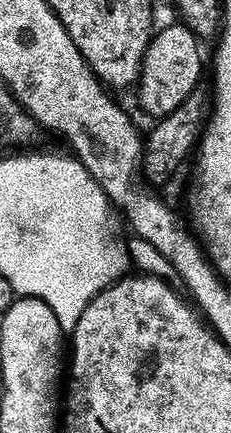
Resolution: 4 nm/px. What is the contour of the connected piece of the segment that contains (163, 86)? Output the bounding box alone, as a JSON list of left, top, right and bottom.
[136,22,202,118]

